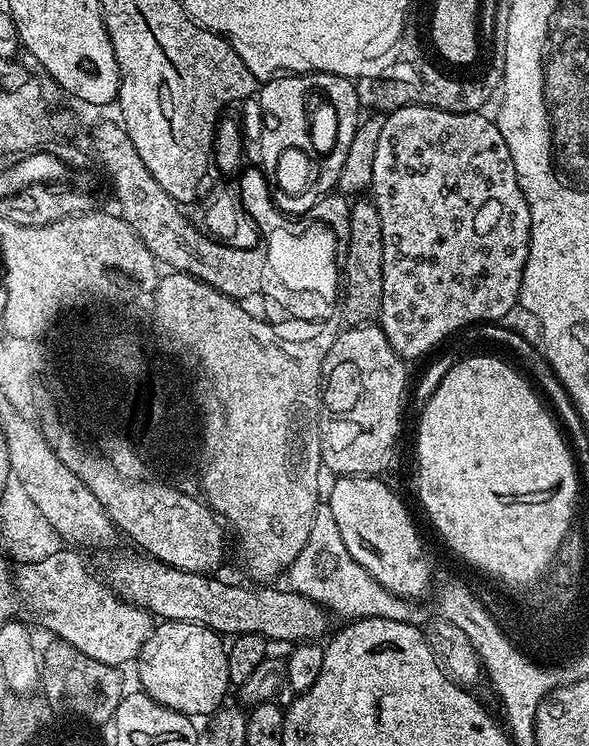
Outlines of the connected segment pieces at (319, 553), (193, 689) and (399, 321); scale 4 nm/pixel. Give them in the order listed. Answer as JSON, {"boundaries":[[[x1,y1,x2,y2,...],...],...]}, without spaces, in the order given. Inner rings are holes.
{"boundaries":[[[327,502,316,506,314,522,310,526,310,538,306,538,306,546,302,546,302,554,286,573,291,591,302,594,314,602,318,602,333,617,344,618,390,618,398,622,409,622,413,619,413,601,403,596,395,596,386,586,382,586,367,570,358,566,354,558,350,558,350,550,346,550,346,542,342,542,342,534,338,534,338,522,334,522,334,514,330,514]],[[194,622,157,623,136,657,134,667,140,679,139,687,151,700,193,718,208,718,219,711,226,700,224,695,230,691,228,650,221,633]],[[421,104,399,108,385,115,385,126,379,135,374,153,374,168,371,195,382,224,382,306,378,317,378,327,384,331,390,346,405,361,413,362,424,356,439,340,447,338,451,332,464,328,467,324,480,324,483,320,500,322,513,307,517,307,522,286,522,274,530,246,530,206,518,186,514,162,506,146,506,138,498,130,495,119,484,117,480,112,450,114,446,110,427,108]]]}

